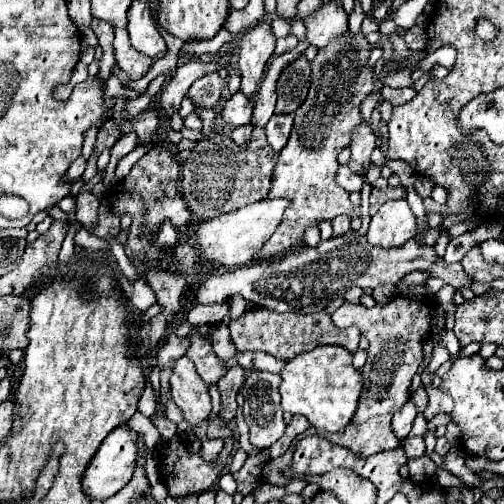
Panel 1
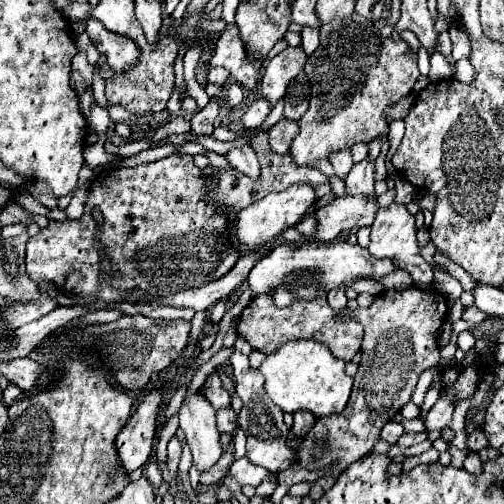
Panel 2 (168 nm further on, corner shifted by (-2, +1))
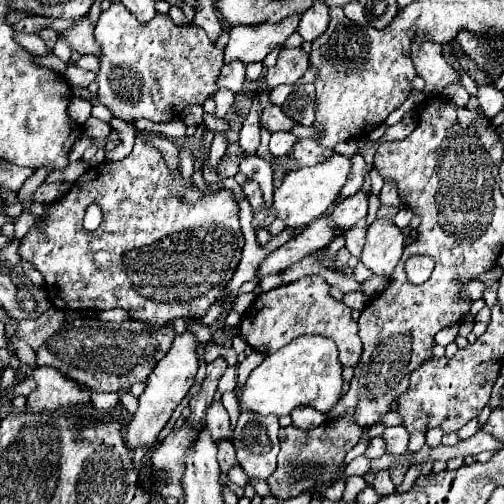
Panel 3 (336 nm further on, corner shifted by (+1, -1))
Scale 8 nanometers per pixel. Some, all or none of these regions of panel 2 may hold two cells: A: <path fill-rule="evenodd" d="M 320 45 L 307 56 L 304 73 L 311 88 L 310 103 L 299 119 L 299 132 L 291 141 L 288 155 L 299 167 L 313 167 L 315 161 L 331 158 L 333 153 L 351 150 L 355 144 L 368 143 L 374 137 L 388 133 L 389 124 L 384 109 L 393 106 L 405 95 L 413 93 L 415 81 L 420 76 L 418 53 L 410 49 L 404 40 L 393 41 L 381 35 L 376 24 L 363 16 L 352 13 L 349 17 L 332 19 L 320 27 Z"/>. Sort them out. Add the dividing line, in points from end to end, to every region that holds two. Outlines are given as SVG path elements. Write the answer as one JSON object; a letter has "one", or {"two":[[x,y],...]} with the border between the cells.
{"A":"one"}

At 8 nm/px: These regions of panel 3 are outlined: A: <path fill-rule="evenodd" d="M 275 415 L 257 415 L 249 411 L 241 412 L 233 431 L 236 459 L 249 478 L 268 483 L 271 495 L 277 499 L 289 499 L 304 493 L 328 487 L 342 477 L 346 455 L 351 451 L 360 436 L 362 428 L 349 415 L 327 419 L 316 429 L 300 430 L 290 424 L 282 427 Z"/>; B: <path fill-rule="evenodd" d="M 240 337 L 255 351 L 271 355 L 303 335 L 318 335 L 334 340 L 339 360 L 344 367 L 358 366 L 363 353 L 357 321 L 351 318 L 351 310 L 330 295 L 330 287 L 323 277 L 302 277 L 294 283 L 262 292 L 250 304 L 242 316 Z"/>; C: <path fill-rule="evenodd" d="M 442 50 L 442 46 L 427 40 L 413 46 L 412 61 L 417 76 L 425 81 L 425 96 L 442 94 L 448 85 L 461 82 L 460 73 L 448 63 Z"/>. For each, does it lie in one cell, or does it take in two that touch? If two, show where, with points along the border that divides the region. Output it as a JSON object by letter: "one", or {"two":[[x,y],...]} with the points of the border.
{"A":{"two":[[280,427],[278,430],[276,465],[267,481]]},"B":"one","C":"one"}

